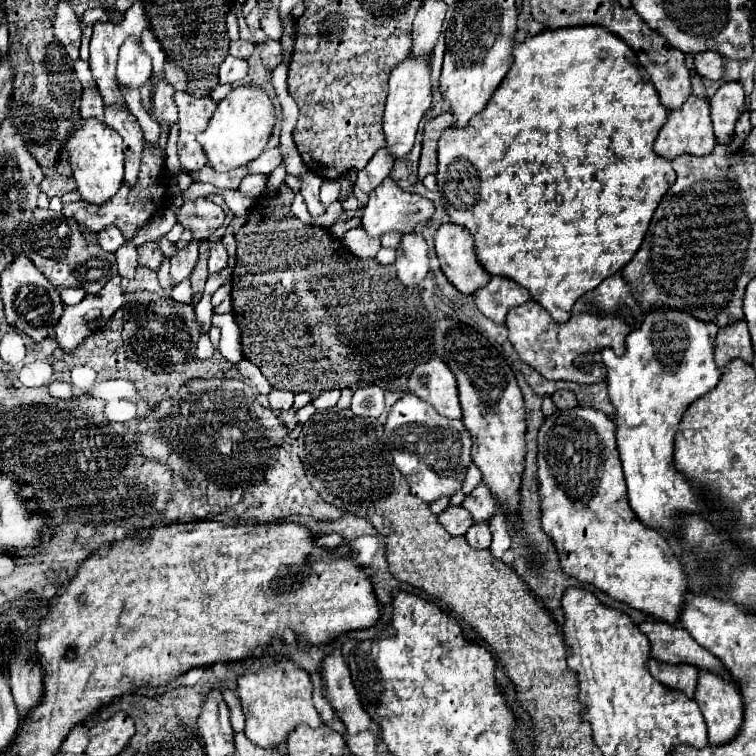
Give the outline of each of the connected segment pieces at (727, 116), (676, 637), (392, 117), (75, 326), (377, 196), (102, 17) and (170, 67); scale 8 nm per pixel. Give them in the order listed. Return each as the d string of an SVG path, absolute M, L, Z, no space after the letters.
M722 83L720 89L710 99L712 125L716 133L716 141L726 145L734 137L734 127L740 115L746 111L744 89L740 83Z
M642 621L638 627L650 641L652 659L664 663L688 663L730 677L724 665L712 653L700 647L686 629L664 625L664 621Z
M410 53L404 61L400 61L390 73L390 93L386 101L384 113L384 135L386 147L392 151L394 157L406 157L414 145L416 129L424 113L430 109L432 103L432 79L430 79L430 57L416 57Z
M114 277L98 295L86 295L78 305L64 307L56 325L56 339L64 351L76 349L94 331L102 329L116 309L122 307L120 277Z
M386 177L372 193L370 193L370 201L362 213L362 227L366 229L368 235L372 237L380 237L386 231L400 231L400 233L410 233L414 231L422 221L428 221L434 215L434 205L420 197L420 195L412 195L406 193L398 187L398 183L390 177Z
M94 7L94 9L90 9L90 11L84 13L84 17L80 19L80 27L82 27L82 31L84 31L88 25L94 25L94 23L98 23L98 21L108 21L108 17L106 17L106 11L104 11L104 9Z
M167 60L164 66L165 79L174 86L177 91L186 91L188 76L183 67Z

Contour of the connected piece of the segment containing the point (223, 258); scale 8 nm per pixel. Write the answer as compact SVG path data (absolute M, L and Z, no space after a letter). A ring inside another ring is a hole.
M218 241L218 243L212 243L212 249L210 249L210 259L208 259L208 269L210 273L220 273L224 267L226 267L226 261L228 261L228 253L224 249L224 245Z

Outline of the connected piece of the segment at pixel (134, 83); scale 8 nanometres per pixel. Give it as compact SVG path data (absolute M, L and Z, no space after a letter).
M124 41L120 47L118 81L130 89L140 89L152 75L152 59L144 53L140 41Z

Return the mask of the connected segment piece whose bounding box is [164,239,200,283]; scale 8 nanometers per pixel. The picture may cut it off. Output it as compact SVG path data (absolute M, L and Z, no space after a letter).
M194 239L184 249L176 249L170 243L164 249L166 255L170 255L170 275L176 283L184 281L192 273L194 265L198 261L198 245L200 245L200 241Z

